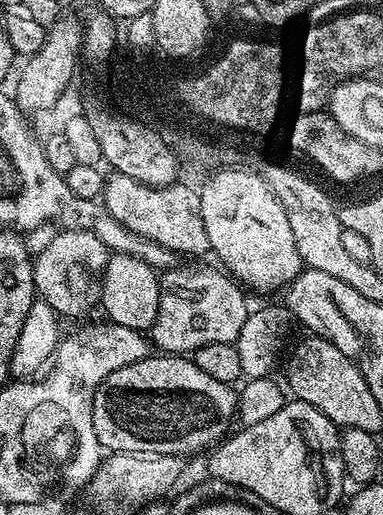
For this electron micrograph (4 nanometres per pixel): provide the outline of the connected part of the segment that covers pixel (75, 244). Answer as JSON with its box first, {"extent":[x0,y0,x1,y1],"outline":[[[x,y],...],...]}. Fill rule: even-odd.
{"extent":[32,230,109,317],"outline":[[[60,230],[54,242],[32,261],[37,297],[59,312],[61,317],[86,315],[92,307],[100,304],[100,283],[109,255],[102,238],[86,230]]]}

